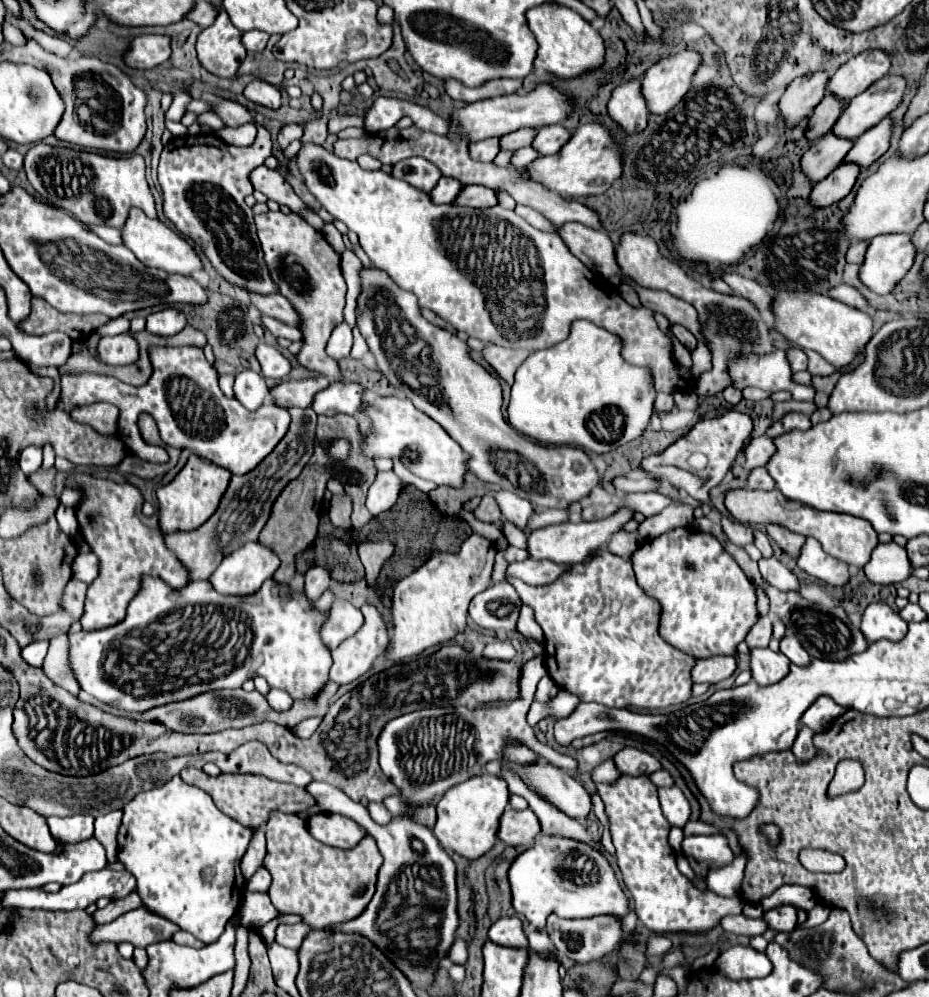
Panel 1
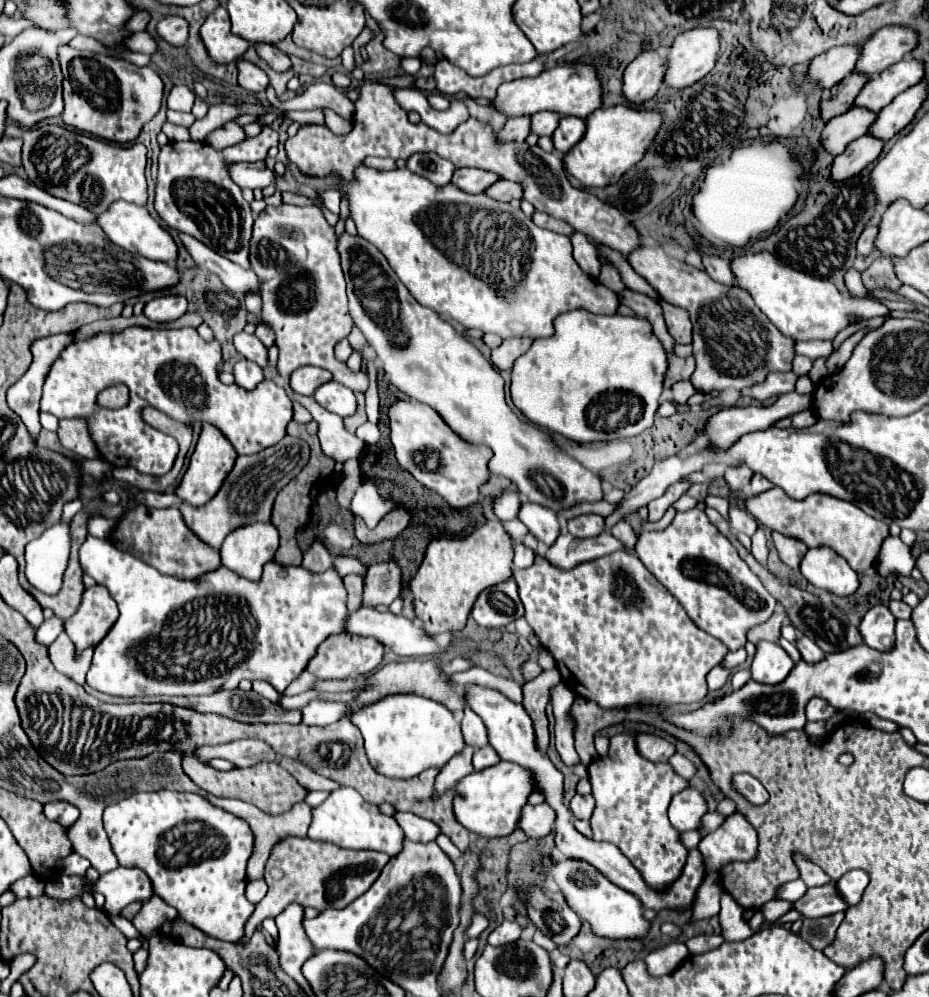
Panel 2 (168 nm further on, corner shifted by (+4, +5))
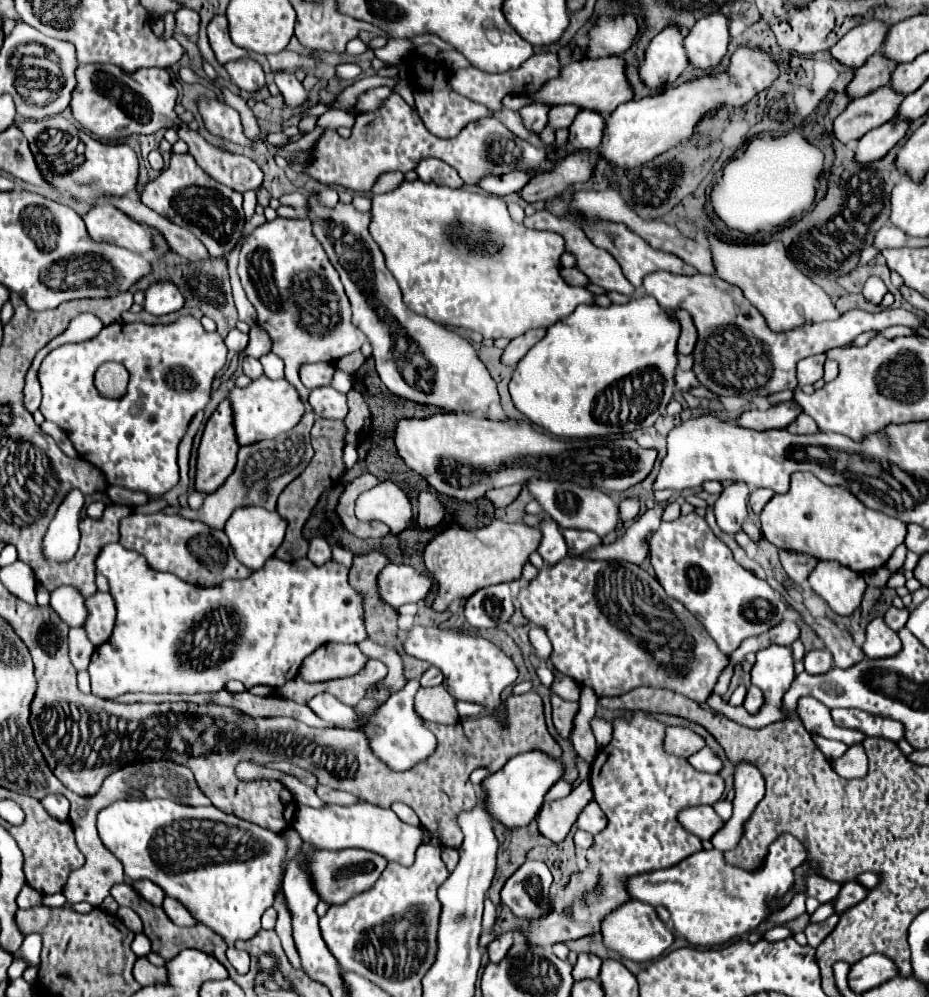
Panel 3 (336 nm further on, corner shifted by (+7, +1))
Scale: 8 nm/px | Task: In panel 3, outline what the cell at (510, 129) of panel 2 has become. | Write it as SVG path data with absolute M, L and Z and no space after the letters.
M530 103L530 105L522 107L518 113L520 113L522 123L524 123L524 127L526 127L528 131L540 133L540 131L546 127L546 113L548 113L548 107L546 107L546 105Z

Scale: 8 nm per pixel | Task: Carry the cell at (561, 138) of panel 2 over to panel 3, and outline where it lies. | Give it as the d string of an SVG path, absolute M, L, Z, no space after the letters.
M580 111L572 125L568 127L568 145L576 151L580 149L598 149L604 135L604 117L594 111Z

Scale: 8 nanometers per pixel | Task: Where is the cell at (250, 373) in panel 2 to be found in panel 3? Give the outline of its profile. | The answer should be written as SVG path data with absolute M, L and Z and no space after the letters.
M246 357L246 359L242 361L242 371L244 371L244 375L248 375L250 379L262 377L262 365L260 365L260 361L254 359L254 357Z

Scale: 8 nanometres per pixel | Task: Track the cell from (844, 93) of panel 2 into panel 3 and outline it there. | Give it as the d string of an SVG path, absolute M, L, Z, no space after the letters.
M874 53L854 73L854 79L846 87L846 95L850 99L858 99L858 97L864 97L864 95L876 91L878 87L888 85L890 73L894 71L894 67L896 67L894 61L886 61L886 57L882 57L882 53Z

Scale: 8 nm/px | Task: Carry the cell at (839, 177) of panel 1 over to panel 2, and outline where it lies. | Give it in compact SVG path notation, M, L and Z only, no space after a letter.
M863 135L845 149L845 153L835 157L833 163L833 181L843 181L853 175L857 175L861 169L865 169L869 163L873 163L881 151L883 151L885 141L877 139L873 135Z

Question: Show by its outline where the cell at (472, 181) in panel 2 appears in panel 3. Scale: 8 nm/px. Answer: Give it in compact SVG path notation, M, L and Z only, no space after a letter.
M514 171L508 175L500 175L500 177L482 177L478 181L478 187L490 195L508 195L508 193L518 193L518 189L522 189L522 185L526 185L526 181L530 181L528 173L522 171Z

